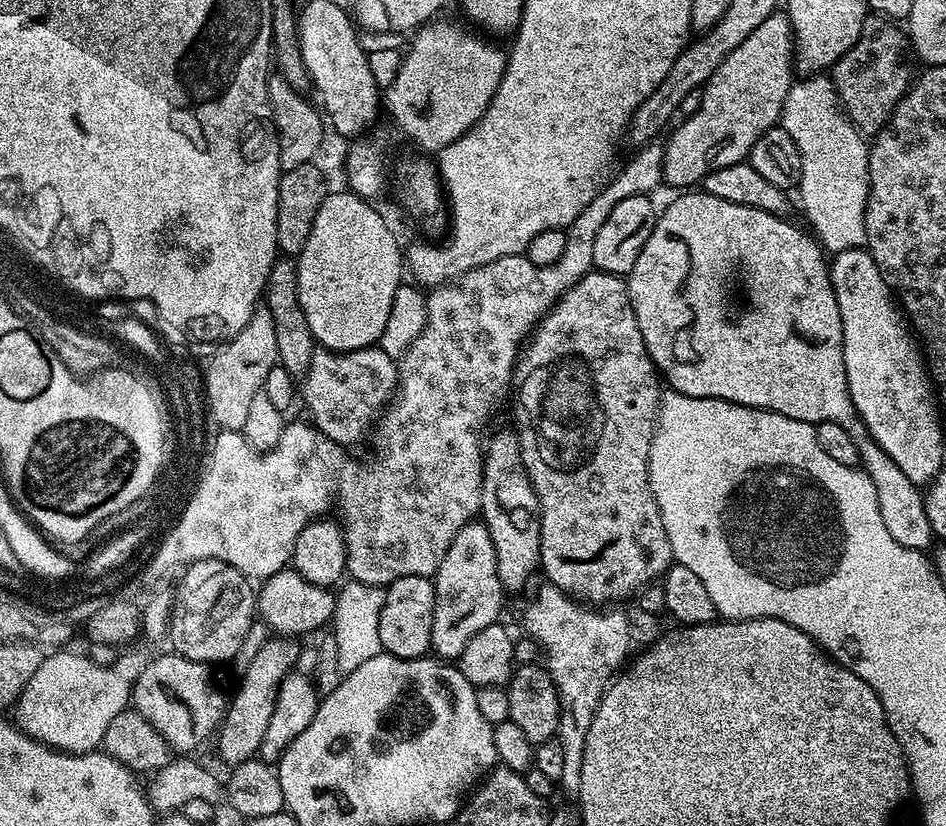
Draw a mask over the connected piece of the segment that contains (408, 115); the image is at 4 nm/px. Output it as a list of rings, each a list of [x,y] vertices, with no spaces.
[[[452,20],[429,22],[411,37],[412,45],[407,45],[408,57],[400,64],[396,77],[392,80],[388,92],[383,93],[382,108],[385,113],[396,119],[396,128],[408,140],[417,144],[419,151],[424,154],[438,154],[450,142],[462,138],[466,130],[470,130],[486,114],[486,106],[494,98],[498,90],[498,82],[502,82],[504,73],[505,49],[491,44],[483,35],[475,36],[471,27],[463,28]]]

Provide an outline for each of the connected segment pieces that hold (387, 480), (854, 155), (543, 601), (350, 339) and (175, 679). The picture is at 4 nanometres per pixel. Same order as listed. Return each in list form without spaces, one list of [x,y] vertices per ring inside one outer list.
[[[645,144],[633,152],[636,153],[625,162],[624,169],[613,180],[611,177],[600,193],[588,203],[586,210],[582,210],[582,214],[578,214],[578,218],[574,218],[574,222],[568,225],[566,250],[562,250],[562,258],[558,258],[554,266],[534,266],[527,255],[507,256],[463,272],[455,280],[433,287],[427,293],[428,317],[422,332],[414,338],[413,344],[403,356],[399,357],[395,393],[374,428],[376,453],[372,460],[355,460],[345,445],[334,443],[308,422],[285,423],[282,438],[278,438],[278,446],[268,452],[258,452],[254,446],[250,446],[243,431],[238,431],[238,438],[236,432],[230,432],[226,450],[210,450],[216,458],[208,458],[209,465],[206,466],[206,474],[216,474],[216,488],[212,488],[212,498],[216,498],[214,528],[212,516],[196,520],[188,512],[179,527],[184,528],[186,538],[180,538],[180,544],[172,542],[172,539],[167,540],[159,555],[160,561],[168,562],[172,568],[183,569],[201,562],[220,560],[216,562],[238,569],[243,576],[253,581],[263,582],[289,567],[298,534],[302,534],[311,520],[321,519],[331,504],[336,504],[340,511],[338,520],[344,534],[344,549],[348,555],[346,572],[351,579],[363,584],[387,586],[407,576],[435,577],[458,530],[480,516],[484,427],[492,411],[507,396],[509,399],[513,391],[516,361],[521,355],[526,337],[536,327],[540,317],[559,300],[560,295],[570,290],[570,286],[577,284],[587,272],[593,271],[594,237],[598,235],[602,222],[606,222],[606,214],[610,214],[610,210],[614,210],[622,198],[648,196],[662,184],[664,144]]]
[[[808,74],[800,79],[786,94],[782,126],[786,134],[794,138],[798,154],[802,154],[798,193],[804,216],[812,223],[811,231],[825,253],[863,248],[866,244],[864,215],[868,201],[869,145],[848,121],[836,96],[836,88],[827,75]]]
[[[544,582],[541,585],[536,592],[536,597],[524,608],[524,628],[528,631],[525,633],[540,645],[543,652],[543,667],[547,668],[556,687],[556,696],[560,700],[560,725],[556,736],[562,746],[562,755],[566,763],[564,763],[562,778],[558,784],[563,791],[565,788],[566,791],[576,794],[579,793],[582,782],[582,754],[586,750],[586,730],[590,730],[590,722],[594,722],[594,714],[598,710],[604,692],[617,673],[625,667],[629,659],[628,651],[634,648],[629,613],[619,612],[616,609],[619,607],[616,606],[597,610],[595,607],[573,600],[562,590],[555,588],[553,584]]]
[[[351,190],[343,191],[329,191],[322,206],[318,206],[310,238],[306,238],[306,246],[296,260],[298,302],[302,306],[302,314],[306,314],[310,334],[321,349],[341,354],[371,348],[379,341],[390,315],[395,292],[402,285],[400,275],[405,275],[406,272],[406,256],[402,244],[400,248],[391,226],[375,208],[377,205]]]
[[[179,654],[171,655],[153,655],[149,659],[148,665],[142,670],[142,674],[138,674],[135,684],[132,685],[130,704],[138,714],[142,714],[142,718],[146,718],[146,722],[150,722],[150,726],[154,726],[154,730],[162,734],[173,753],[192,754],[208,735],[211,737],[219,729],[220,722],[224,719],[226,696],[220,693],[220,688],[212,677],[213,669],[209,665],[194,662]]]

